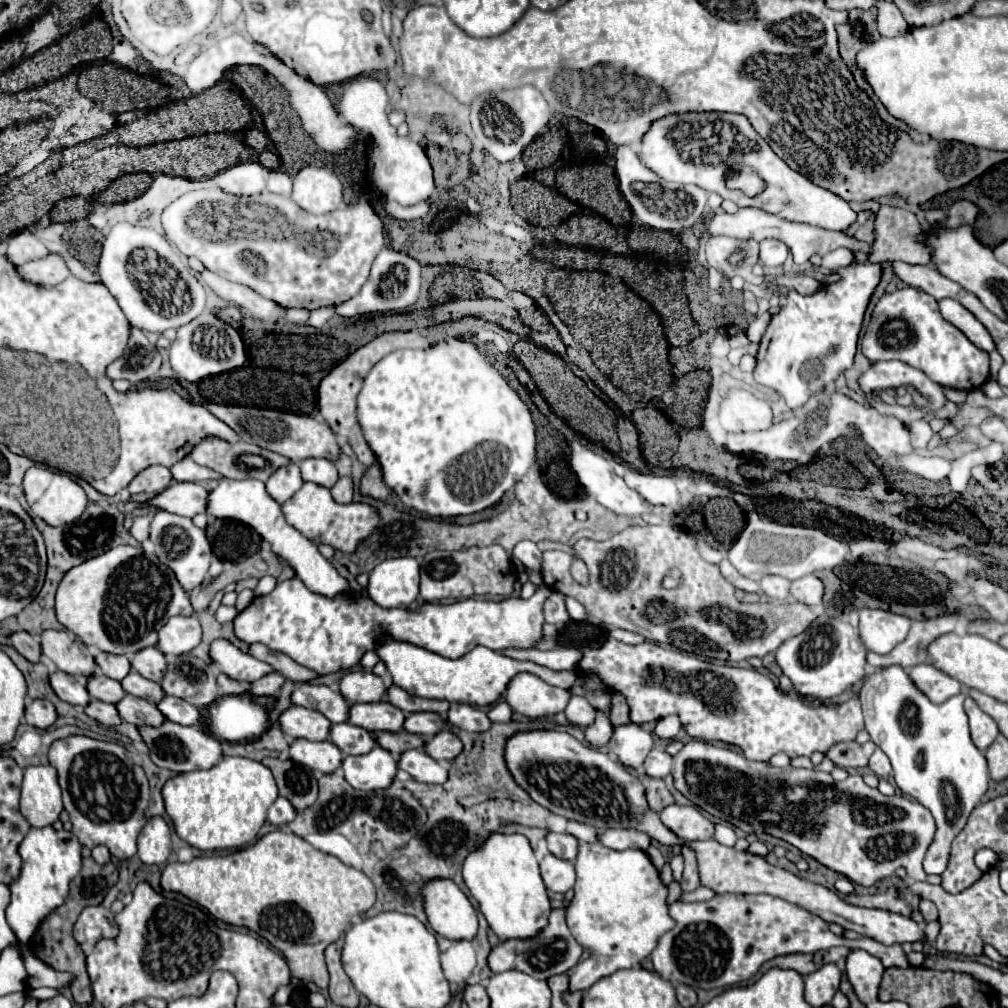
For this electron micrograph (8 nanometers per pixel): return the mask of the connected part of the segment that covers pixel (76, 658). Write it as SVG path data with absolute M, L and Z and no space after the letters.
M65 630L43 632L41 650L49 660L55 662L59 670L67 674L89 676L95 670L95 660L93 660L93 654L87 650L87 646Z

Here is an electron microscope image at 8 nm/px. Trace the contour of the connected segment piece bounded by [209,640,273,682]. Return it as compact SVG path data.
M215 640L211 644L209 654L215 660L215 664L219 666L219 670L223 674L227 674L229 678L235 678L235 680L255 682L261 676L265 676L267 672L273 672L273 668L267 662L255 660L253 656L249 656L245 652L239 652L227 640Z

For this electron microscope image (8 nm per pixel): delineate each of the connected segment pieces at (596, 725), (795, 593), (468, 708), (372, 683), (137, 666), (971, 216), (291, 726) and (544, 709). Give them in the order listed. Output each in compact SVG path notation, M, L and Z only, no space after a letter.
M597 710L595 722L585 728L585 740L593 748L599 748L599 746L605 746L609 742L611 734L613 734L613 724L609 720L609 714L603 710Z
M805 576L791 582L791 596L797 602L803 602L807 606L821 604L823 596L823 582L817 576Z
M453 702L449 712L447 712L447 720L467 732L485 732L491 726L491 720L487 718L483 708L471 706L471 704L459 704Z
M347 672L339 682L339 692L349 704L377 702L385 694L385 684L373 672Z
M143 648L139 652L135 652L135 656L131 656L131 668L135 672L139 672L141 676L159 682L163 678L163 670L165 670L167 662L165 656L155 648Z
M959 200L951 206L949 210L949 224L951 226L959 226L959 224L973 224L973 220L977 218L979 208L973 202L967 200Z
M291 706L281 712L279 726L281 732L287 736L287 740L295 740L295 738L327 740L331 722L317 710Z
M529 672L513 676L505 690L505 700L509 702L509 706L515 712L525 714L529 718L557 714L565 710L569 698L571 698L569 690L549 686L539 676Z

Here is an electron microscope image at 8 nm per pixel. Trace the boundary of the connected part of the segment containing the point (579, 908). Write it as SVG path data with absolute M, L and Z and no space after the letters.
M579 842L573 864L577 882L573 886L575 896L567 906L567 926L591 956L575 966L569 984L571 990L587 990L615 970L639 966L639 962L655 950L659 936L675 928L675 920L669 916L667 886L643 850L617 852L601 842Z

